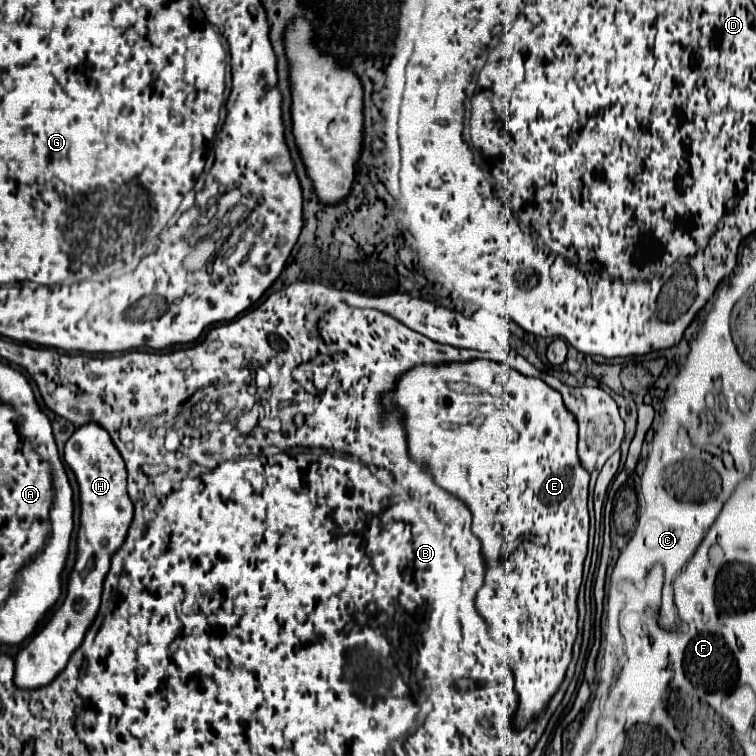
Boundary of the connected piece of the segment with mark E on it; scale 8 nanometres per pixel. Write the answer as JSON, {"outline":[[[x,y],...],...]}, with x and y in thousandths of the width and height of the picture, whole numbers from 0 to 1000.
{"outline":[[[638,475],[635,478],[619,478],[619,480],[603,480],[603,483],[595,480],[595,483],[556,483],[556,485],[548,485],[529,499],[524,515],[519,520],[513,520],[508,525],[508,530],[524,533],[534,546],[534,562],[537,562],[537,570],[540,570],[542,602],[574,626],[574,636],[579,642],[585,642],[590,649],[595,649],[598,655],[611,660],[619,668],[619,673],[624,676],[624,684],[627,684],[624,702],[638,716],[638,731],[640,731],[643,745],[646,745],[640,776],[632,782],[632,790],[630,790],[630,806],[635,808],[638,816],[643,816],[648,840],[659,851],[672,856],[672,872],[677,877],[680,896],[683,896],[683,914],[688,919],[688,935],[685,935],[685,946],[680,951],[680,959],[693,962],[698,954],[704,954],[709,946],[714,946],[722,938],[728,922],[738,914],[738,909],[746,898],[746,890],[749,890],[757,874],[758,853],[765,839],[762,790],[765,790],[770,772],[771,747],[778,730],[780,685],[776,665],[780,628],[778,628],[778,623],[770,620],[765,602],[762,602],[762,586],[765,586],[762,554],[754,544],[749,544],[741,520],[733,517],[730,512],[725,512],[720,504],[706,501],[706,499],[693,499],[685,491],[677,491],[664,480],[638,478]]]}

